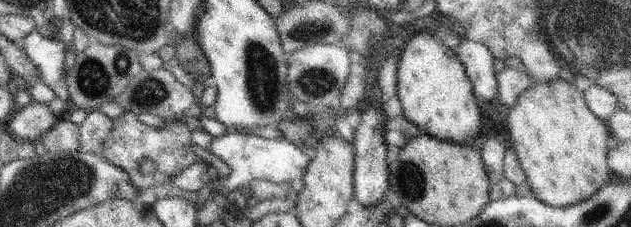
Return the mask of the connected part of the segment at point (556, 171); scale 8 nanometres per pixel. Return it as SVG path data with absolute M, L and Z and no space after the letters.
M553 79L524 90L507 118L509 140L526 174L527 192L554 207L587 200L612 178L608 165L608 123L589 110L585 92L575 83Z

